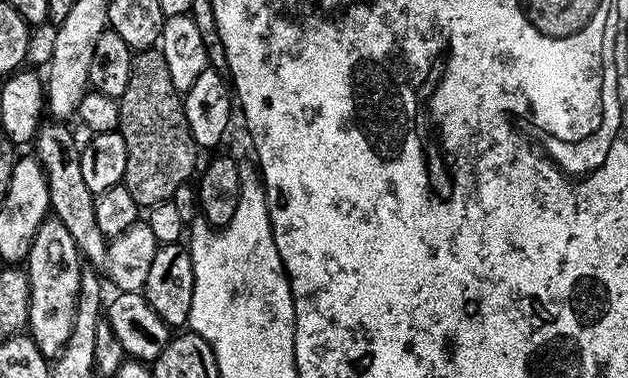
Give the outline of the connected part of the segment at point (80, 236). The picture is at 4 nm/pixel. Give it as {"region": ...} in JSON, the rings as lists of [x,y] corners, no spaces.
{"region":[[[48,121],[36,132],[34,140],[34,158],[40,162],[44,176],[48,179],[48,192],[50,193],[50,209],[53,216],[65,225],[78,245],[81,256],[91,266],[100,267],[107,264],[108,240],[95,220],[94,205],[95,196],[90,193],[86,186],[86,180],[82,177],[82,165],[80,164],[81,148],[76,147],[76,139],[72,131],[60,121]]]}

